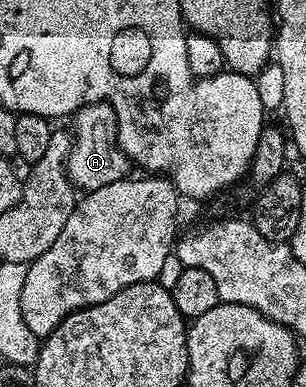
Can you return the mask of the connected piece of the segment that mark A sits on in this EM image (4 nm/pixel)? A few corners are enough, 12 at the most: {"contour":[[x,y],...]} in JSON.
{"contour":[[109,103],[72,116],[66,172],[79,192],[131,174]]}

